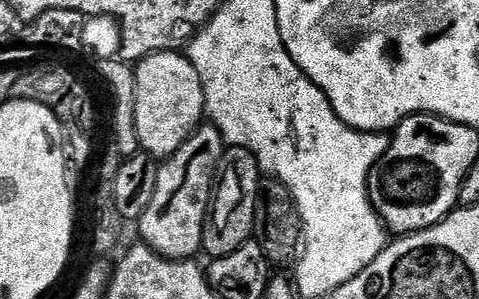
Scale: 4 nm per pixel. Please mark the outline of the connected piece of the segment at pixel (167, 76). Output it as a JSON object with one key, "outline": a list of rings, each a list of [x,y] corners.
{"outline":[[[161,50],[133,67],[134,127],[141,153],[155,160],[171,158],[198,129],[206,112],[200,72],[185,53]]]}

